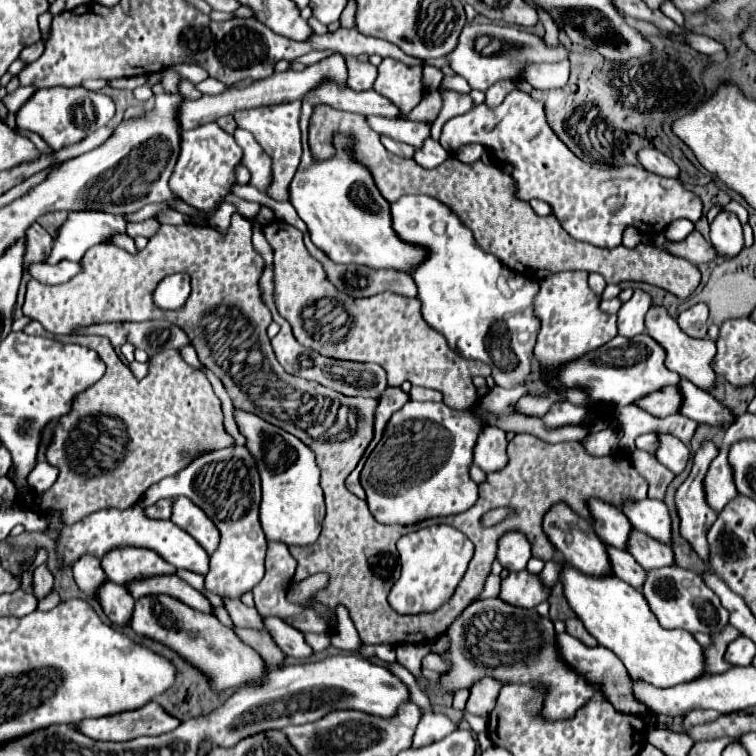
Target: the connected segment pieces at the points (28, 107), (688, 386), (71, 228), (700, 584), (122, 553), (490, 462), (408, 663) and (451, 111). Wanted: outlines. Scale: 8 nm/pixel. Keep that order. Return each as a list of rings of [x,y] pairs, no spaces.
[[[52,87],[52,89],[36,89],[32,97],[20,107],[16,113],[16,125],[20,129],[28,129],[38,133],[50,147],[56,147],[56,141],[80,141],[86,137],[92,127],[106,125],[114,117],[114,103],[106,93],[88,91],[84,87]]]
[[[682,379],[678,387],[684,395],[684,403],[680,409],[682,415],[694,419],[696,423],[722,427],[722,429],[728,429],[728,425],[732,425],[732,421],[736,421],[736,415],[732,413],[730,407],[726,407],[724,403],[720,403],[710,393],[696,387],[694,383]]]
[[[72,211],[60,227],[54,249],[46,263],[56,265],[64,259],[80,261],[90,247],[104,243],[110,235],[124,229],[126,221],[122,213],[112,215],[104,211]]]
[[[678,565],[648,571],[642,593],[644,593],[652,613],[656,613],[658,623],[664,629],[684,629],[690,633],[716,635],[716,633],[724,631],[728,625],[730,613],[720,605],[720,599],[716,597],[716,593],[706,587],[702,577],[698,577],[696,573],[692,573],[688,569],[682,569]]]
[[[120,547],[102,559],[102,569],[112,583],[128,587],[140,577],[156,577],[160,573],[176,573],[158,553],[138,547]]]
[[[484,427],[478,443],[474,447],[474,463],[486,471],[494,473],[508,465],[506,455],[506,433],[498,427]]]
[[[416,643],[416,645],[400,645],[400,647],[396,647],[396,659],[398,659],[398,663],[404,665],[414,675],[420,675],[420,661],[428,653],[430,653],[430,645],[428,643]]]
[[[440,89],[440,97],[442,97],[442,109],[440,109],[438,119],[432,125],[432,131],[434,131],[432,137],[434,139],[440,137],[440,127],[444,125],[444,121],[448,121],[456,115],[464,115],[476,107],[470,95],[464,95],[464,93],[452,91],[452,89]]]

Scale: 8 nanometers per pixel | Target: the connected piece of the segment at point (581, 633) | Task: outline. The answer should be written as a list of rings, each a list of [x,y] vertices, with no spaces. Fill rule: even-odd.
[[[568,619],[568,621],[566,621],[566,631],[568,631],[572,637],[580,639],[584,645],[590,645],[590,647],[598,645],[598,643],[594,641],[594,637],[588,635],[588,631],[584,629],[584,625],[582,625],[578,619]]]

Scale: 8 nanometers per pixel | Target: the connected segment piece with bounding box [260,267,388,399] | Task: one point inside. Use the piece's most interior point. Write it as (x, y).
(365, 379)

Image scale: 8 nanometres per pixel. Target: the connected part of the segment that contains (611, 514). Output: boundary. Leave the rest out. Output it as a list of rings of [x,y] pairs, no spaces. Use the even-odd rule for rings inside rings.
[[[590,501],[592,517],[594,517],[594,531],[596,535],[618,549],[628,547],[628,533],[632,533],[632,525],[624,513],[604,501]]]

